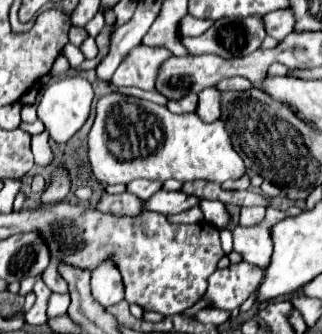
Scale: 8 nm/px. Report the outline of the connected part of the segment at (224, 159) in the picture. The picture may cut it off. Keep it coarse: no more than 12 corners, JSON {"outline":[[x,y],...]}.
{"outline":[[102,96],[88,160],[106,184],[246,172],[224,120]]}

